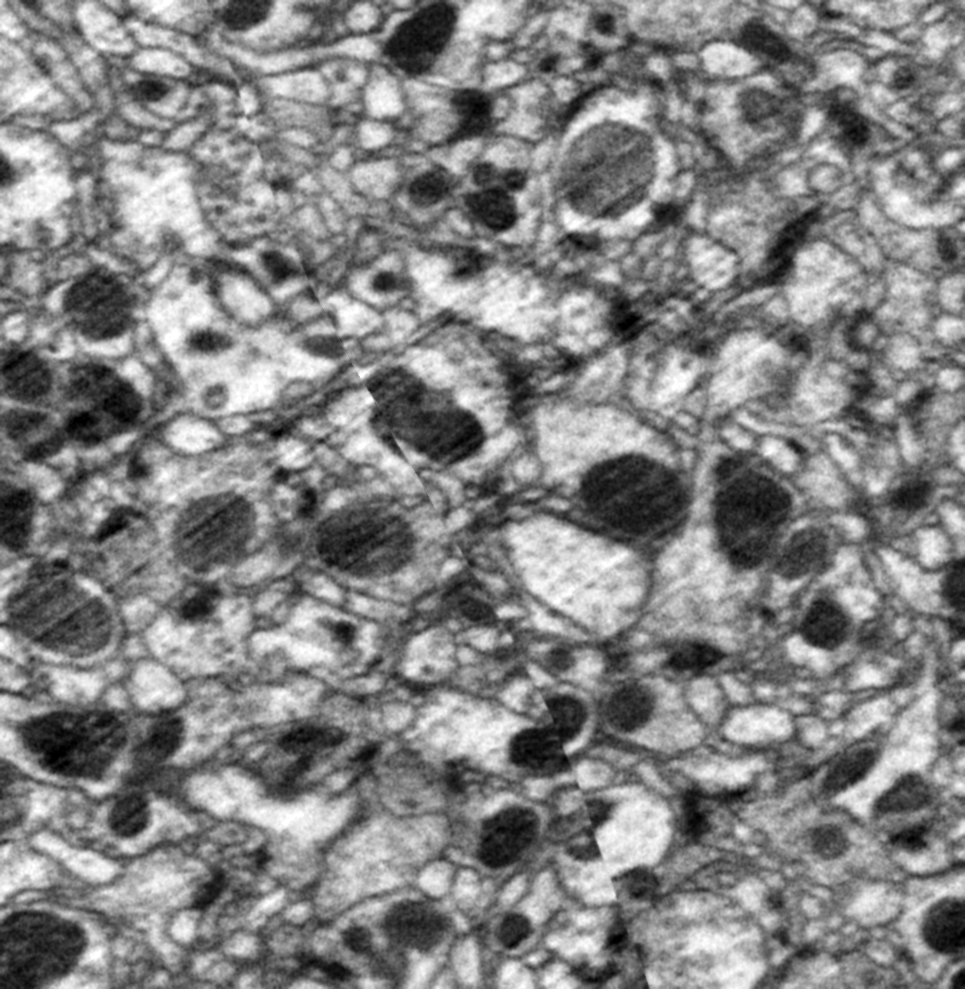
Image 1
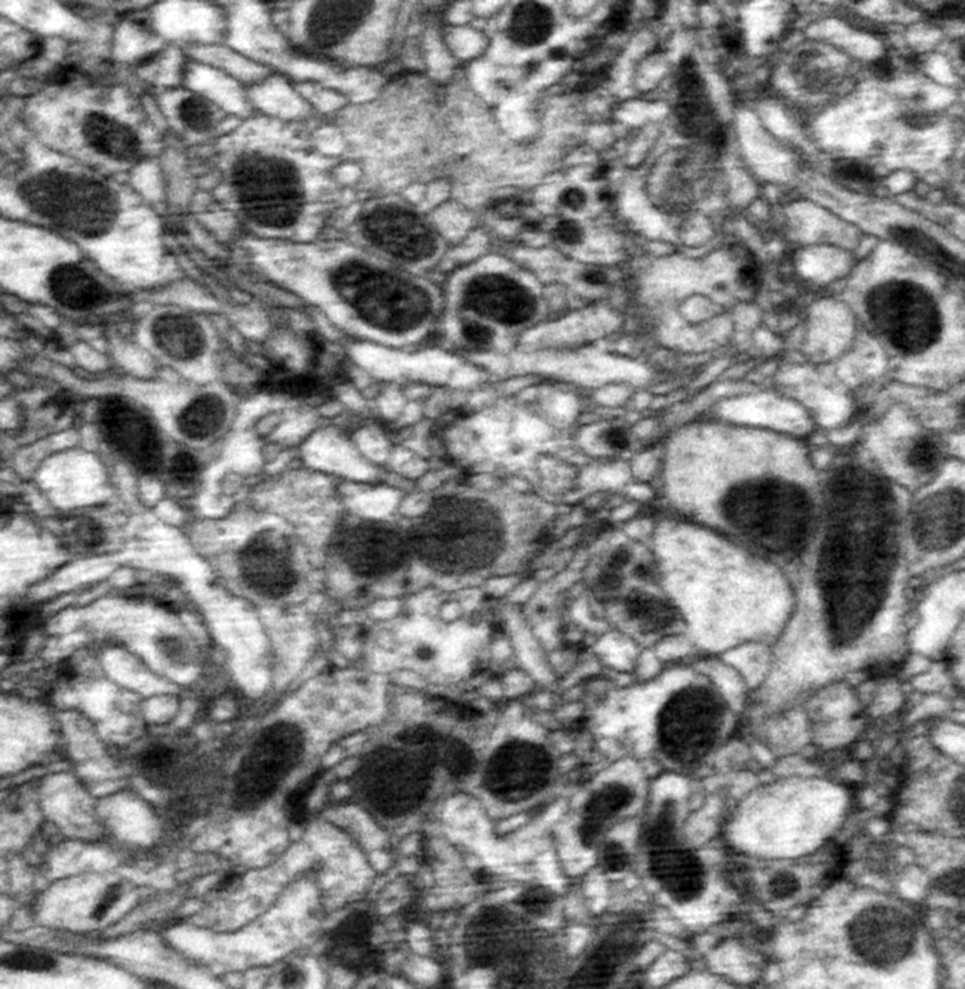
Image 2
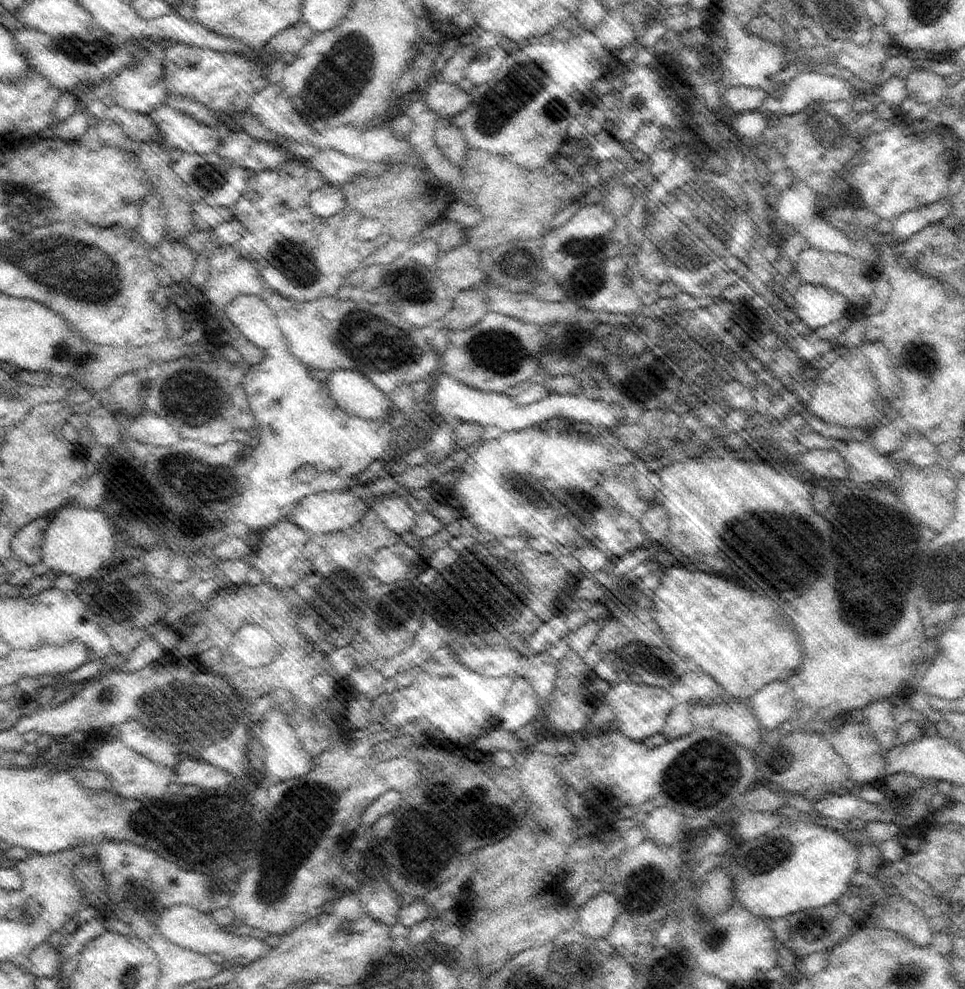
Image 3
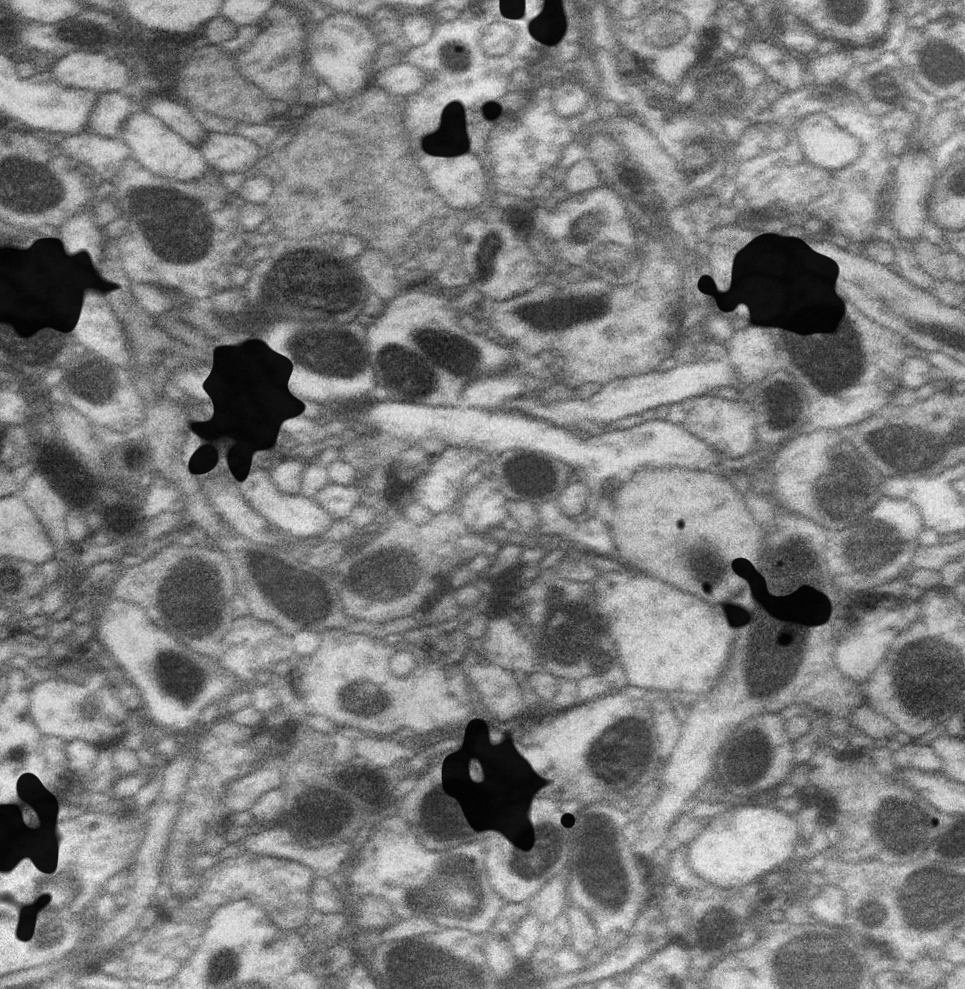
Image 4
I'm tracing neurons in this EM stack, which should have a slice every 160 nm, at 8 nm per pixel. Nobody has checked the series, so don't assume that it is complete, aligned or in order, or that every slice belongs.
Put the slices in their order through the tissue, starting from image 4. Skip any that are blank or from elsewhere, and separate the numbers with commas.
4, 2, 3, 1

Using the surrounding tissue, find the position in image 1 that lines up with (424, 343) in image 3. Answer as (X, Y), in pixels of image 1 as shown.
(326, 259)

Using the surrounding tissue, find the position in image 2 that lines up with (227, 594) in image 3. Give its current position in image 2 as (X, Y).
(208, 530)

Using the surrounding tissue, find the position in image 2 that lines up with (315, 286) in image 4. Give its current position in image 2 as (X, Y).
(394, 246)

